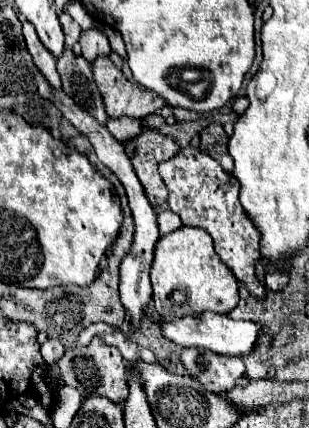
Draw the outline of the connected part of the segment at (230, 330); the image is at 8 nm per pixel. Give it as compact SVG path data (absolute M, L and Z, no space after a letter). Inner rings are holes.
M149 303L147 305L147 313L153 317L153 321L161 327L161 333L165 339L177 343L179 347L203 347L203 349L211 349L215 353L221 355L245 355L251 353L257 337L259 337L259 325L251 323L251 321L233 321L227 315L221 313L213 313L213 311L205 311L205 313L193 313L193 315L185 315L181 319L175 321L165 321L159 313L155 313L155 307Z

